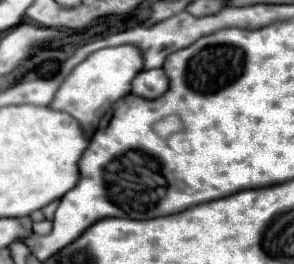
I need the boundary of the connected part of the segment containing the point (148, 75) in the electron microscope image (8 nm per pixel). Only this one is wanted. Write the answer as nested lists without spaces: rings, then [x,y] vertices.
[[[164,61],[161,68],[144,69],[140,71],[134,81],[132,81],[132,95],[144,97],[144,99],[156,99],[158,95],[162,95],[168,89],[168,77],[164,75]]]

